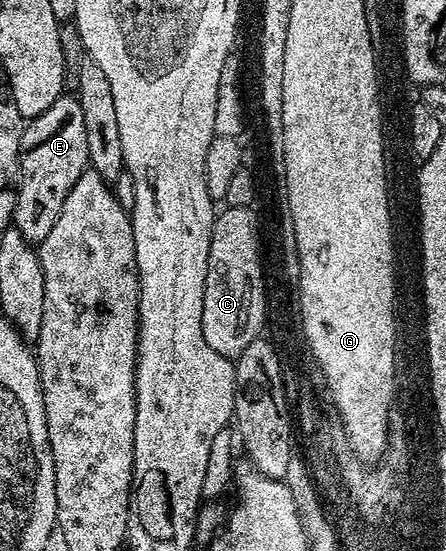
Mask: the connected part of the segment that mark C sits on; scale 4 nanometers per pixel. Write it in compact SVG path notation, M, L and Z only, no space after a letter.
M228 206L222 207L216 213L213 221L213 229L211 230L211 250L207 258L207 278L203 286L203 338L207 338L207 346L211 346L211 350L215 350L219 354L236 358L243 350L247 350L247 346L251 346L251 342L258 339L262 335L261 327L263 329L267 324L267 287L265 282L265 272L262 268L263 245L261 246L261 236L257 233L257 216L253 213L252 207L248 208L230 208Z

